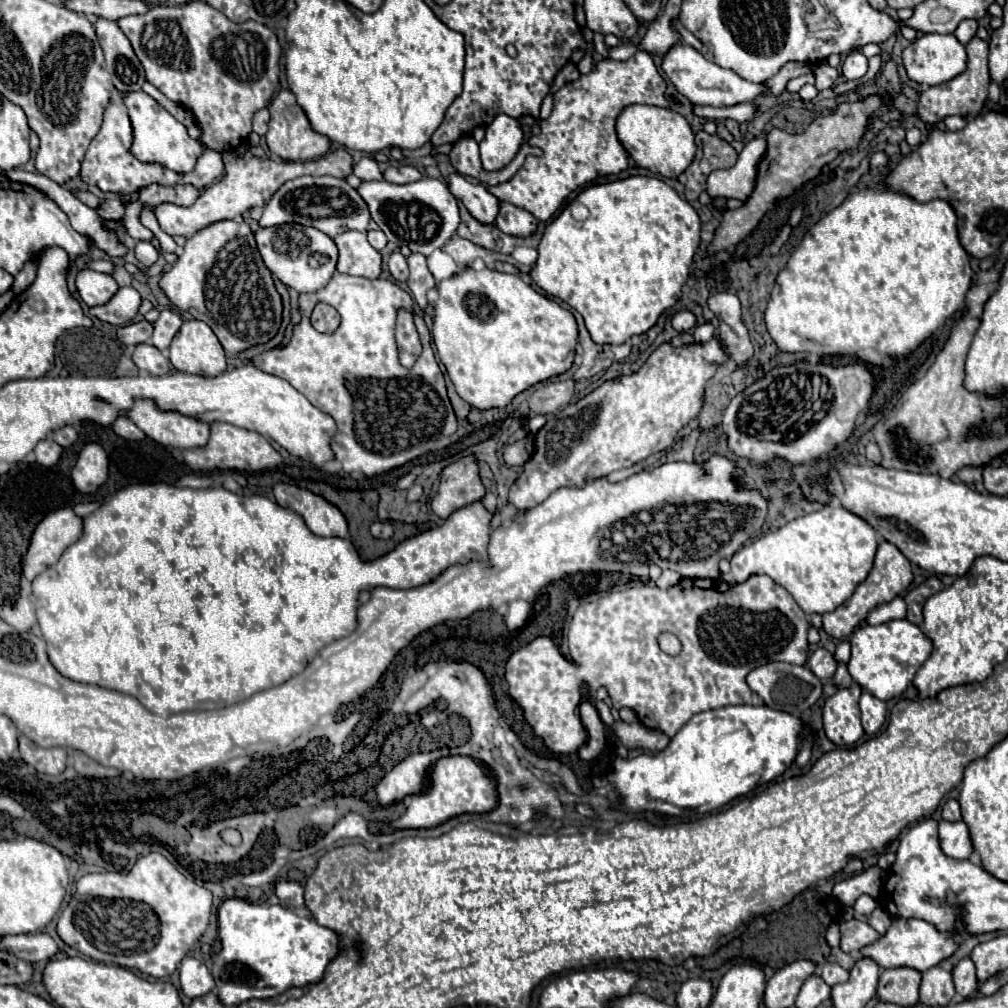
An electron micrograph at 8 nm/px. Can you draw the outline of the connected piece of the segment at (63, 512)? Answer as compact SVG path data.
M59 508L47 516L47 520L39 522L31 536L31 544L23 564L23 576L33 580L41 572L45 572L59 556L65 552L69 544L83 536L83 518L77 516L71 508Z

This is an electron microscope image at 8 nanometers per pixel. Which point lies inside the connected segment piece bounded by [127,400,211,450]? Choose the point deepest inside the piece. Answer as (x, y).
(173, 430)

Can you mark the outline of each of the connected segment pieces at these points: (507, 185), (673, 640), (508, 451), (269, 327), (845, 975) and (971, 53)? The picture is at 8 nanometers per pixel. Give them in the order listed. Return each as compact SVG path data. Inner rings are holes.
M637 52L627 62L603 58L589 74L565 84L555 94L551 116L541 122L541 134L529 138L529 146L541 148L541 154L529 154L511 180L489 186L489 192L495 192L501 202L529 210L537 220L547 222L573 192L627 170L629 156L617 138L615 124L621 110L631 104L663 108L671 104L667 98L667 82L647 52Z
M662 633L659 638L657 638L657 642L659 642L659 648L661 648L665 654L669 654L669 656L677 656L677 654L681 652L681 642L679 642L679 638L671 633Z
M521 440L521 442L515 442L515 444L509 444L509 446L505 448L503 458L505 458L507 466L521 468L521 466L529 460L529 456L527 456L527 452L525 452L525 448L523 448L523 440Z
M221 220L187 238L183 254L161 276L159 288L179 310L195 310L193 316L203 320L231 354L269 342L281 324L281 296L257 252L255 236L243 220Z
M825 964L821 978L823 978L829 986L835 986L835 984L839 984L839 982L847 982L847 980L849 980L849 972L847 972L845 968L841 968L839 964Z
M973 38L967 44L967 68L965 72L961 72L959 76L955 76L953 80L939 84L939 86L929 86L927 92L923 90L917 102L917 114L925 124L937 124L941 120L945 120L951 114L959 114L963 118L971 118L977 116L989 96L989 66L987 66L987 56L989 56L989 42L981 40L981 38Z

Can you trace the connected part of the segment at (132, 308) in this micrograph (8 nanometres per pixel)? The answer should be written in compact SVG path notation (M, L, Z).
M119 288L119 292L103 306L91 308L89 312L103 322L125 326L129 324L141 308L141 294L135 288Z

